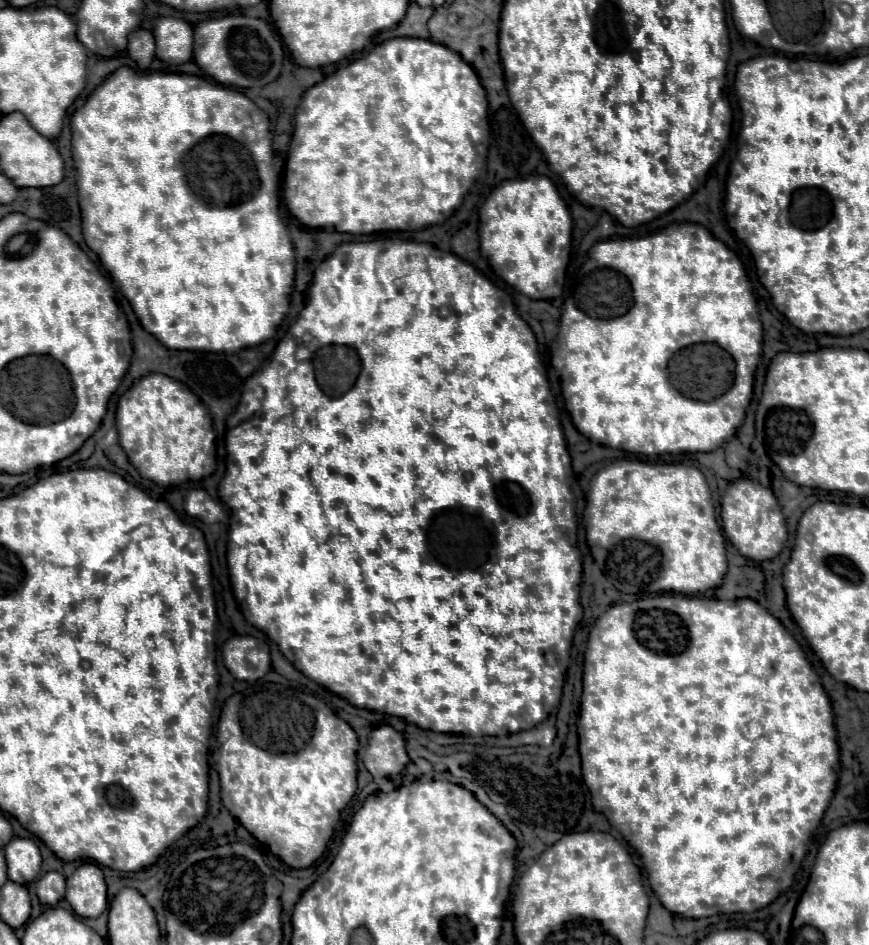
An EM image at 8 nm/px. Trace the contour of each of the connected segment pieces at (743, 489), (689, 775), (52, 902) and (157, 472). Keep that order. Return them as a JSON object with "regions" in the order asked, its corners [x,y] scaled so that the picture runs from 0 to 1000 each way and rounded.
{"regions":[[[[863,506],[842,510],[831,525],[831,559],[835,569],[849,580],[849,584],[870,595],[893,590],[907,569],[904,550],[893,531],[893,525],[886,516],[879,516]]],[[[759,629],[750,637],[755,639],[750,641],[755,646],[750,669],[753,671],[769,669],[766,690],[764,686],[762,690],[750,688],[746,686],[746,677],[743,675],[739,677],[739,673],[748,671],[748,650],[734,652],[736,648],[734,637],[709,639],[700,643],[686,656],[677,673],[674,692],[672,692],[672,732],[667,741],[665,760],[665,792],[670,800],[671,825],[681,840],[684,857],[693,859],[700,866],[700,870],[739,906],[739,914],[746,921],[748,938],[769,965],[783,971],[815,971],[824,967],[870,965],[884,959],[888,952],[893,952],[898,944],[911,938],[914,925],[918,923],[921,912],[928,904],[928,893],[934,880],[941,876],[946,861],[953,855],[953,849],[960,840],[967,804],[955,741],[944,724],[944,717],[939,715],[932,701],[923,692],[918,679],[907,671],[900,658],[893,656],[872,637],[863,633],[839,636],[787,629]]],[[[53,923],[41,935],[41,946],[44,946],[46,954],[55,957],[55,959],[64,959],[74,950],[74,942],[76,942],[74,933],[76,931],[71,925]]],[[[170,396],[163,402],[159,402],[136,423],[133,453],[136,453],[136,461],[138,461],[138,472],[147,480],[150,491],[161,499],[163,506],[170,506],[184,514],[205,514],[211,510],[229,509],[247,497],[247,459],[239,434],[216,413],[216,408],[212,408],[209,404],[205,404],[200,400],[193,400],[189,396]]]]}

